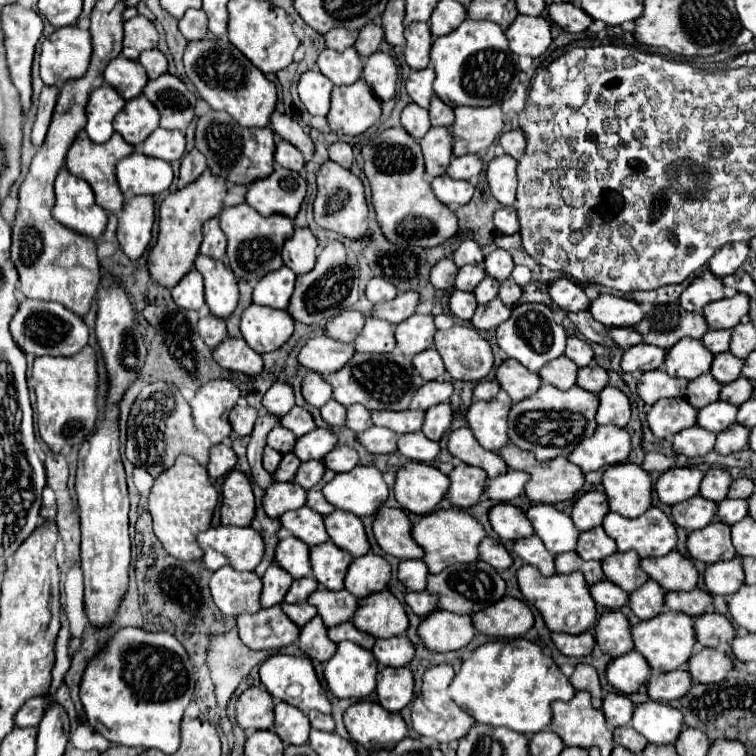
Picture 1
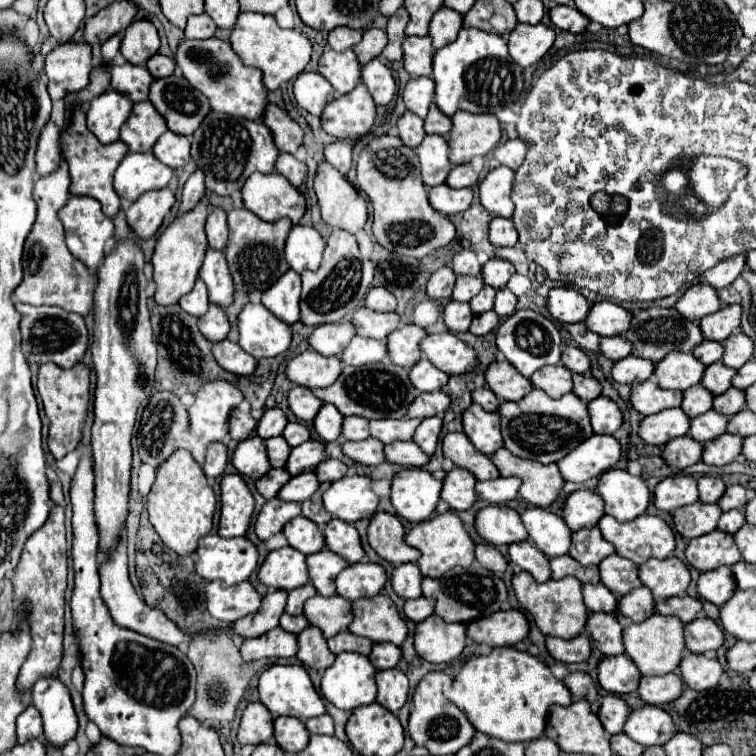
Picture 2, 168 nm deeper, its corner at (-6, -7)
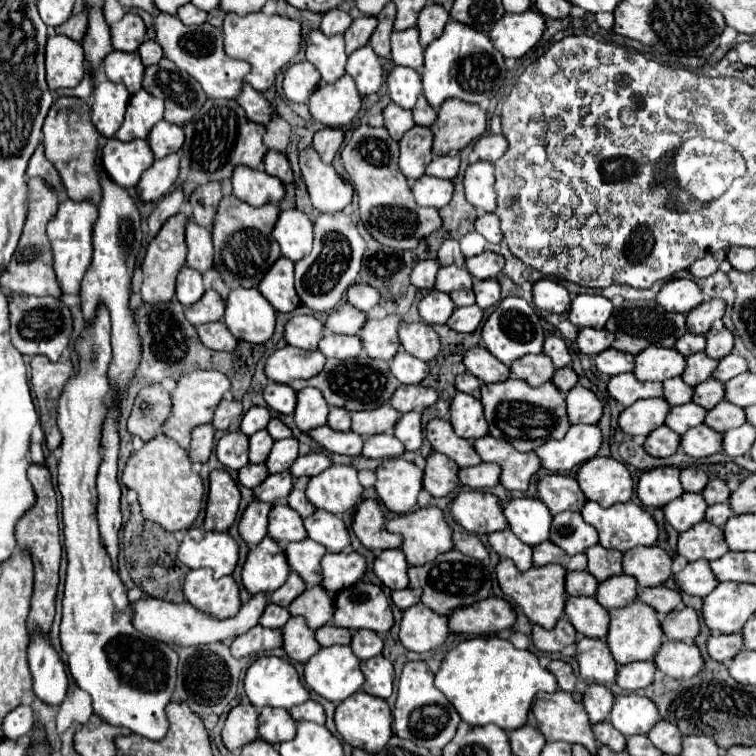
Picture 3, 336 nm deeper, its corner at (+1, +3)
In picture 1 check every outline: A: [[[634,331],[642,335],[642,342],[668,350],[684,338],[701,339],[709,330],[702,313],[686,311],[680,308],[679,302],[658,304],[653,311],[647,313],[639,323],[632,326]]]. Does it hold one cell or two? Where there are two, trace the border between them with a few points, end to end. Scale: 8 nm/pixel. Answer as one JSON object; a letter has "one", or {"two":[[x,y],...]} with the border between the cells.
{"A":"one"}

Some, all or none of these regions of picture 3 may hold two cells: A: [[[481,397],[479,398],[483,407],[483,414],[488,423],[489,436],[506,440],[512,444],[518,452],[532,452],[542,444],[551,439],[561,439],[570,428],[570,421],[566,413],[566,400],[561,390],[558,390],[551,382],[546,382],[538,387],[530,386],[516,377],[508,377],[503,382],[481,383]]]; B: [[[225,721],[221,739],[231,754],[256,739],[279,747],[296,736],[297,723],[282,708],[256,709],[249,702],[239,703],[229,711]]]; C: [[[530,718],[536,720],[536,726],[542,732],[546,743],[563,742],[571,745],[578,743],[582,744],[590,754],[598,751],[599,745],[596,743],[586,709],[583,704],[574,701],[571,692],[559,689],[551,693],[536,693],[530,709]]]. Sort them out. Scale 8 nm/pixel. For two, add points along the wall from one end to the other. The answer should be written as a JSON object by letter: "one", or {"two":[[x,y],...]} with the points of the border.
{"A":"one","B":{"two":[[259,709],[256,729],[259,738]]},"C":"one"}

